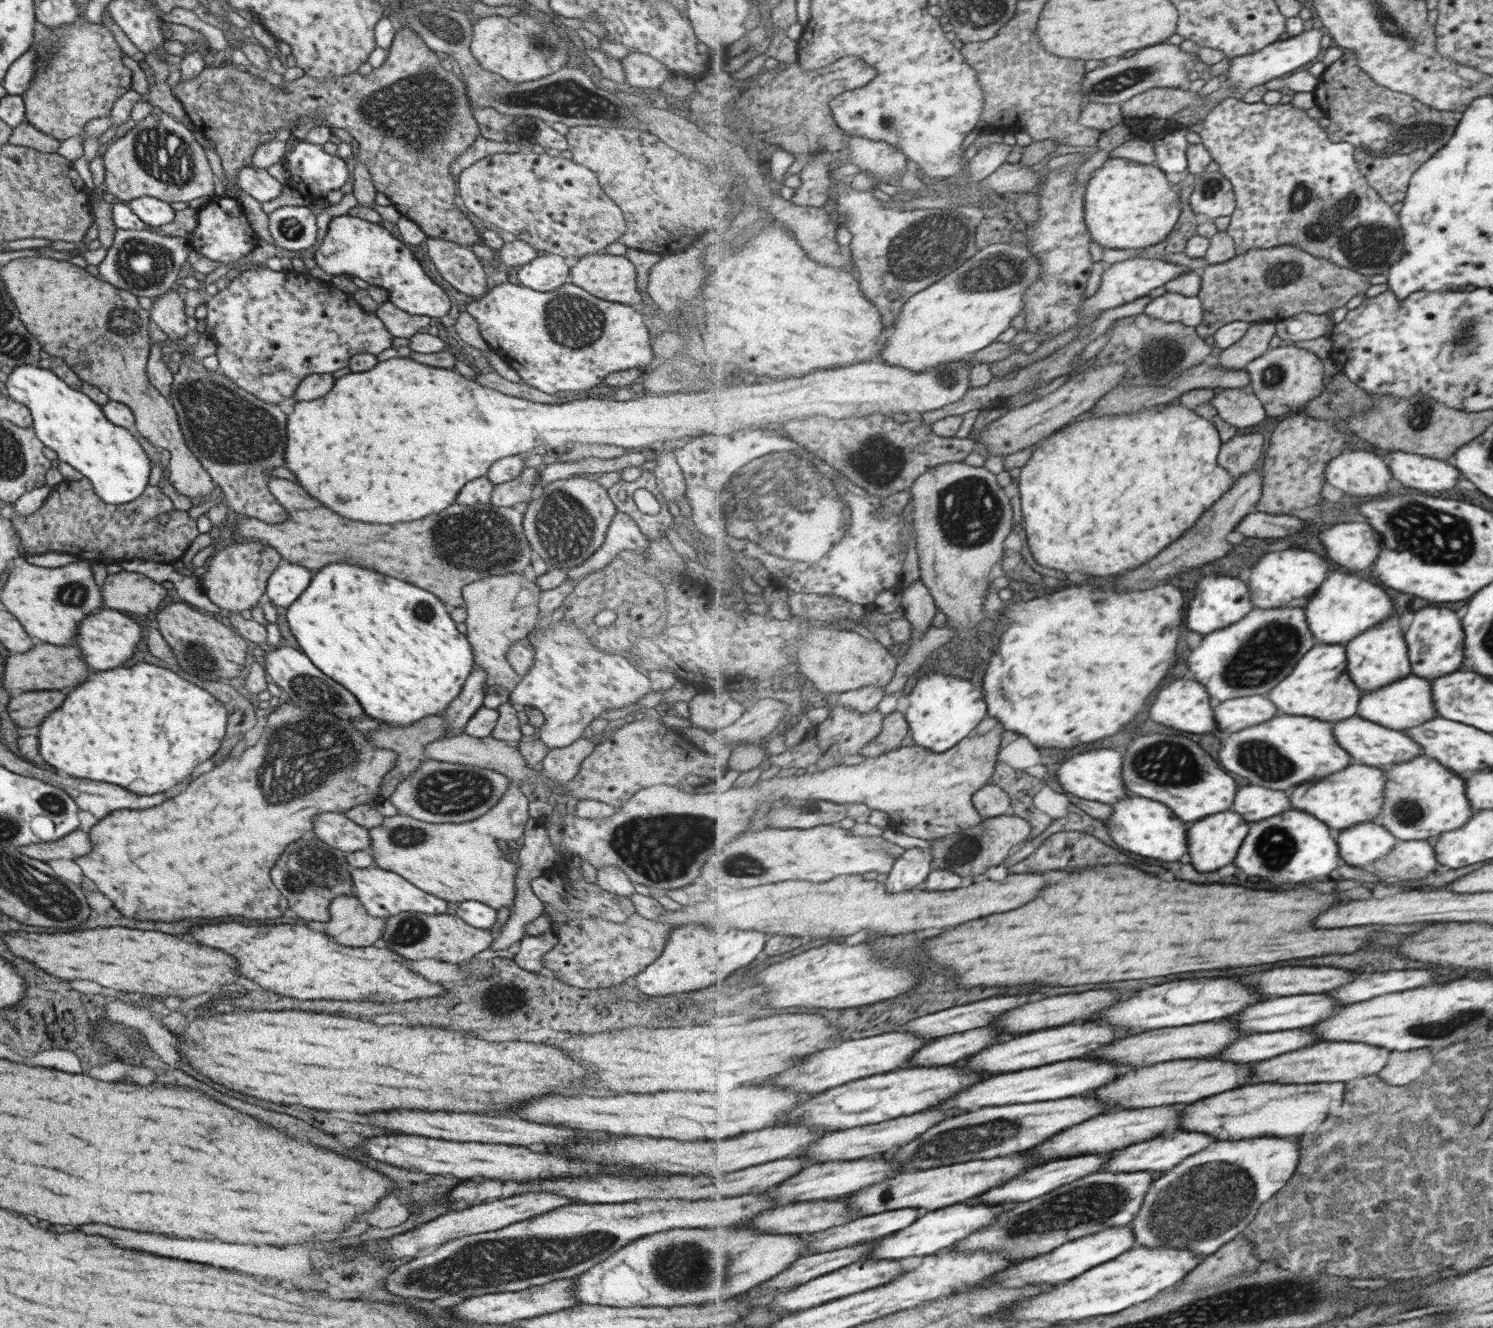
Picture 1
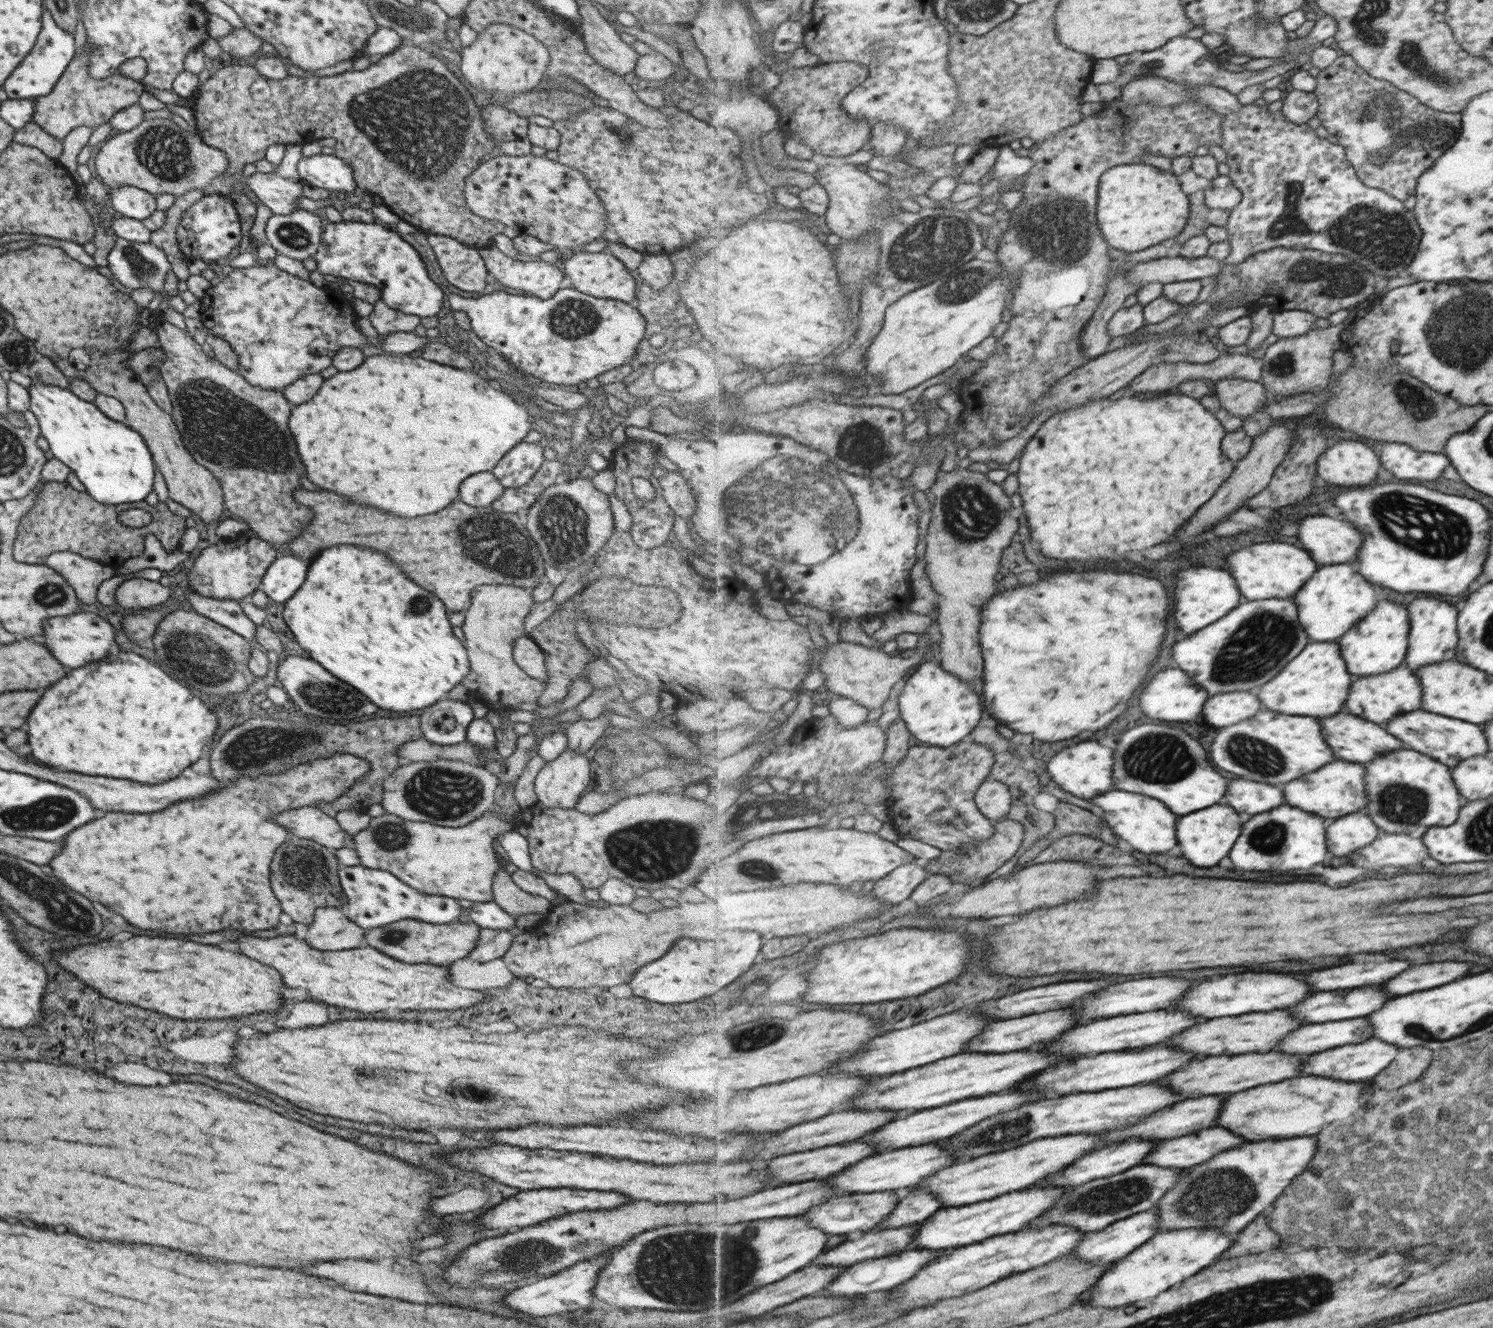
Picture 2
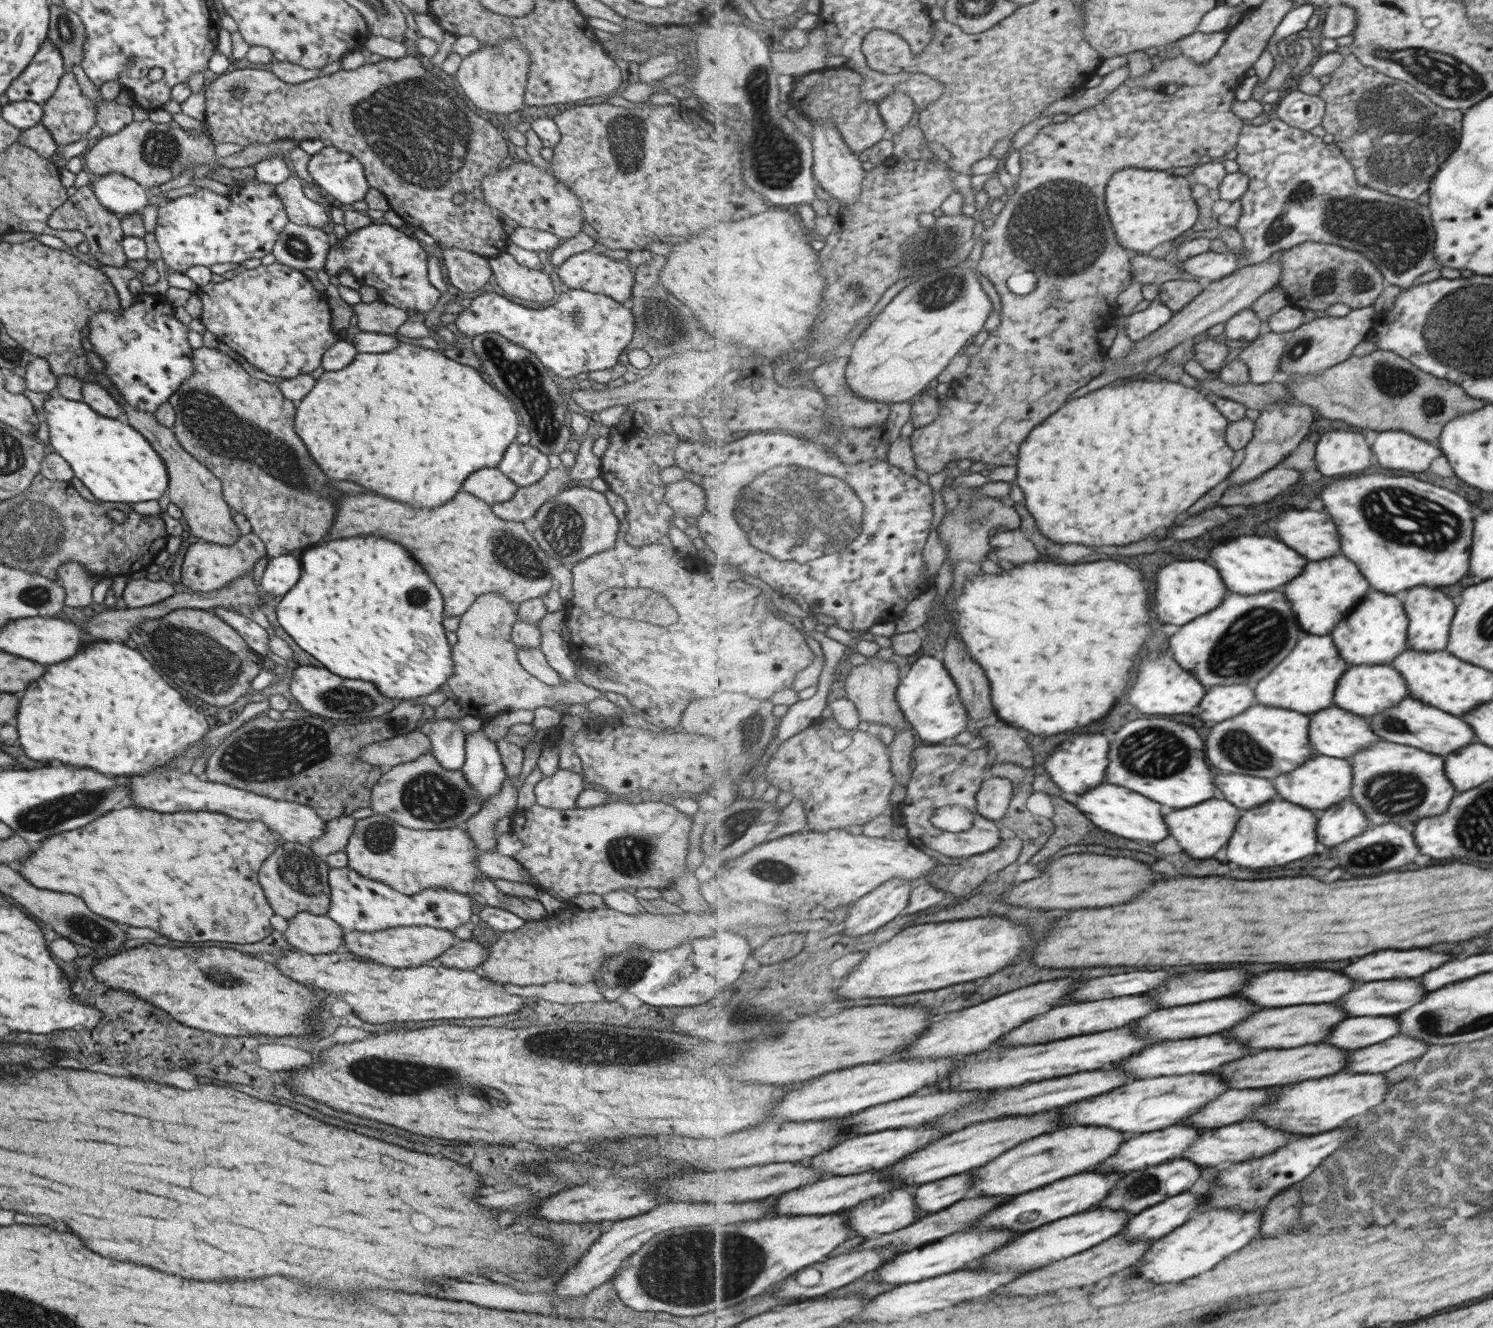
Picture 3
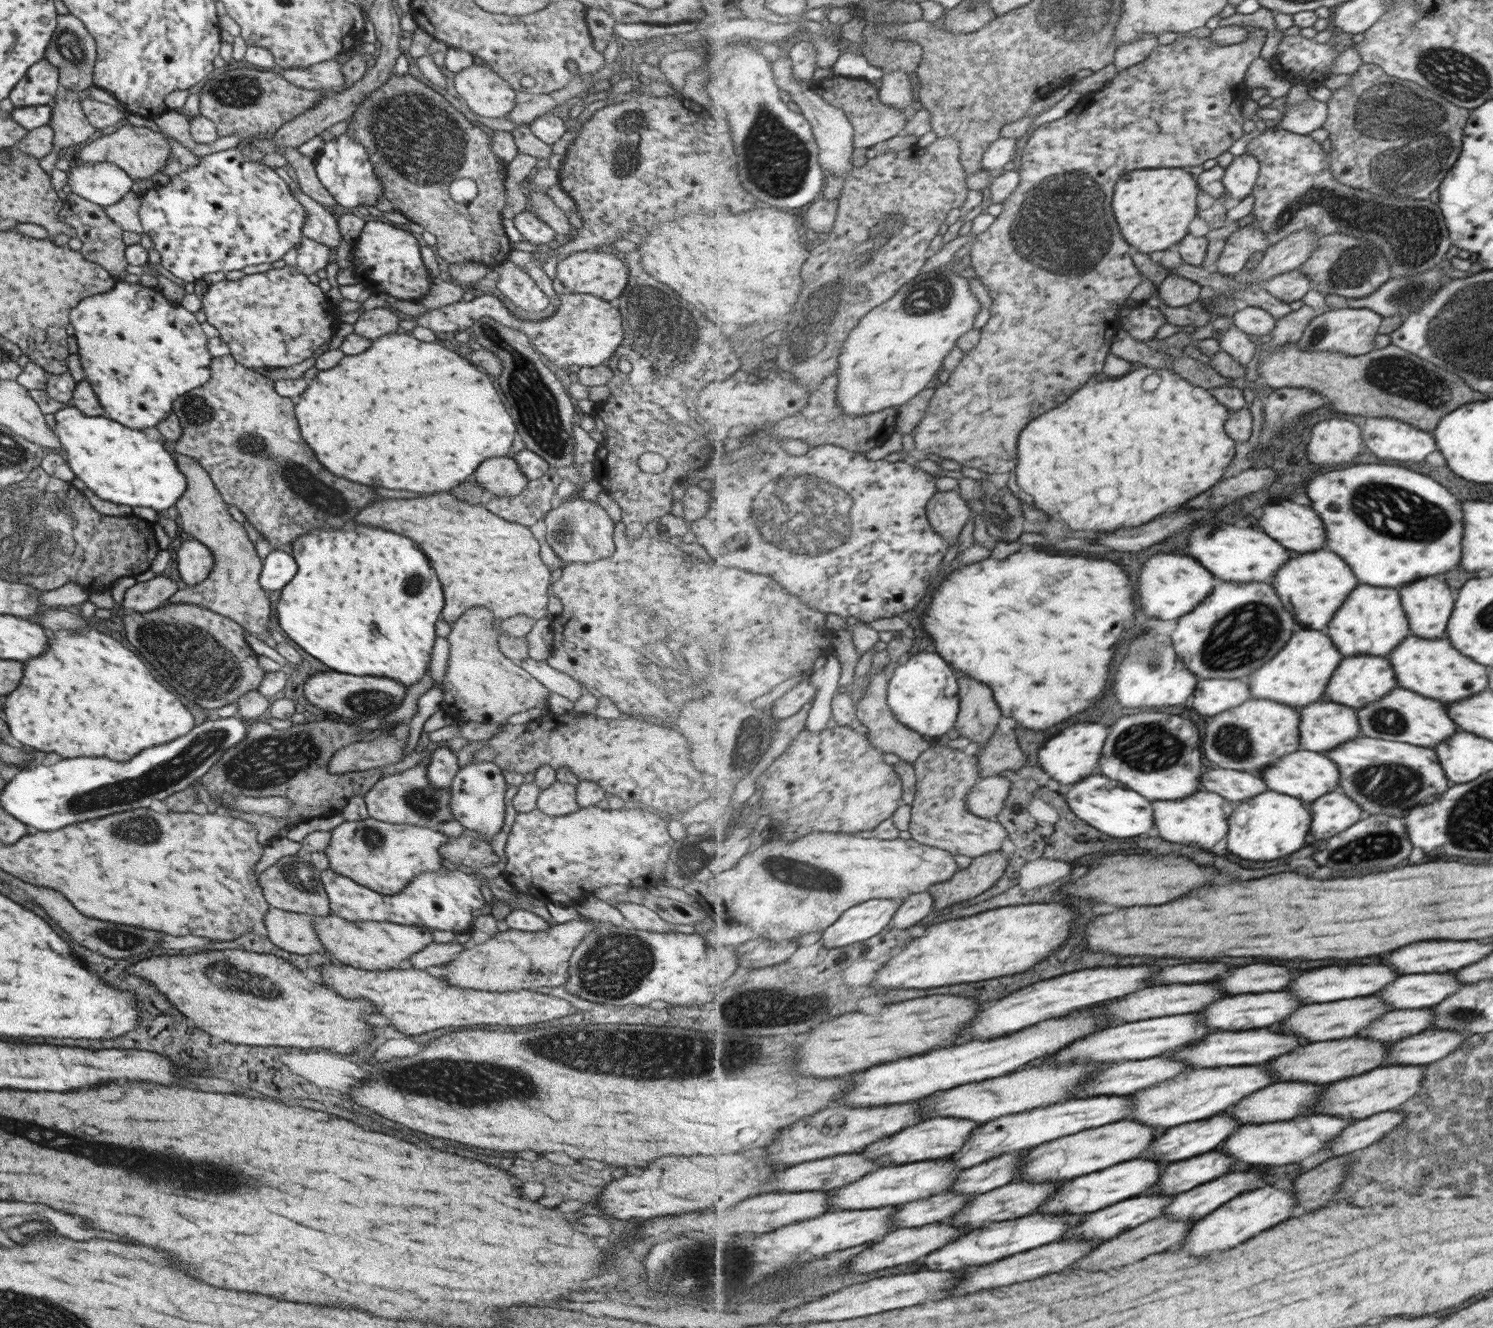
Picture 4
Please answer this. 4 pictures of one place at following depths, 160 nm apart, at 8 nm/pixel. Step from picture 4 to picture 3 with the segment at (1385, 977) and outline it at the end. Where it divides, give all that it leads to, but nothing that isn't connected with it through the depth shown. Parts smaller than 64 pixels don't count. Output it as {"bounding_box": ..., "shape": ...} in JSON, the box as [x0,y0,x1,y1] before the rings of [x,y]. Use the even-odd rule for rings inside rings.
{"bounding_box":[1235,970,1357,1008],"shape":[[[1275,970],[1275,972],[1265,972],[1261,976],[1255,976],[1235,996],[1243,996],[1257,1006],[1285,1008],[1285,1006],[1297,1006],[1297,1004],[1335,1002],[1343,994],[1351,992],[1355,986],[1357,986],[1357,982],[1349,980],[1343,974],[1331,972],[1331,970]]]}

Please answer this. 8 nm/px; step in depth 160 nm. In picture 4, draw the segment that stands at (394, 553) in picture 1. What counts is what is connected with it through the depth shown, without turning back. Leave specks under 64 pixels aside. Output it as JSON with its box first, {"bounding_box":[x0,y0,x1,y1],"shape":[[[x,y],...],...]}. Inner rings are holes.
{"bounding_box":[349,492,550,624],"shape":[[[447,492],[443,494],[437,493],[434,495],[420,496],[419,498],[377,500],[377,502],[373,502],[373,504],[369,504],[369,506],[365,506],[365,508],[363,508],[363,510],[361,510],[361,512],[359,512],[359,514],[357,514],[357,516],[355,516],[349,524],[351,526],[361,525],[382,529],[383,531],[404,535],[406,538],[415,542],[421,549],[421,552],[427,556],[427,560],[431,562],[431,568],[435,570],[435,574],[437,574],[437,578],[439,578],[439,582],[441,582],[444,603],[440,612],[440,618],[449,624],[452,624],[454,620],[457,620],[457,618],[459,618],[465,610],[472,609],[471,606],[483,606],[486,609],[489,609],[494,614],[495,624],[499,624],[502,620],[505,620],[510,616],[515,616],[516,614],[524,614],[525,616],[532,618],[533,622],[545,617],[548,595],[547,592],[548,586],[550,585],[550,571],[539,558],[539,547],[537,541],[534,540],[527,527],[520,526],[519,524],[513,522],[506,522],[504,519],[498,518],[496,515],[488,512],[484,506],[480,504],[473,504],[473,506],[469,506],[467,502],[459,502],[459,499],[453,498],[453,496]]]}

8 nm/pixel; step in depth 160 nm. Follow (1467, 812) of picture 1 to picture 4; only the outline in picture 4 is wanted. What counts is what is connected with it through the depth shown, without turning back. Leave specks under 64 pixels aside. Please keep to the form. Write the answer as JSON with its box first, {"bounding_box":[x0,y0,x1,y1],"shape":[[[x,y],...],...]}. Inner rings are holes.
{"bounding_box":[1326,736,1451,818],"shape":[[[1365,736],[1351,740],[1349,744],[1326,754],[1337,762],[1337,766],[1341,766],[1341,791],[1369,814],[1387,814],[1401,818],[1414,806],[1431,804],[1451,785],[1447,782],[1444,769],[1437,764],[1435,752],[1421,746]]]}

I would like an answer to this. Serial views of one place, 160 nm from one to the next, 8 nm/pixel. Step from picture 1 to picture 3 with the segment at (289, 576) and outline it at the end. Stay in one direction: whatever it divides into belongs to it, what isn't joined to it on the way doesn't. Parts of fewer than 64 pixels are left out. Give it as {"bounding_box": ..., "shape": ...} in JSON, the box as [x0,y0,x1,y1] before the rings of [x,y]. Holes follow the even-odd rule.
{"bounding_box":[259,556,300,597],"shape":[[[293,556],[271,557],[261,574],[259,588],[263,594],[282,597],[293,588],[300,571],[300,562]]]}

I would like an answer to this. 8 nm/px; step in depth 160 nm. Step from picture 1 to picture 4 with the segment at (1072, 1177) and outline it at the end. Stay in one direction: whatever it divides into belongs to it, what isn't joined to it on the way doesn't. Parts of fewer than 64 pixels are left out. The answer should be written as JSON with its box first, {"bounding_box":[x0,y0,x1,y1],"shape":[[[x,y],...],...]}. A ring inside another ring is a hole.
{"bounding_box":[1141,1114,1245,1163],"shape":[[[1219,1114],[1217,1118],[1211,1117],[1194,1123],[1181,1123],[1178,1127],[1167,1129],[1162,1135],[1159,1135],[1141,1157],[1167,1163],[1190,1159],[1215,1150],[1223,1141],[1231,1137],[1235,1130],[1240,1129],[1243,1125],[1245,1124],[1241,1124],[1238,1118],[1227,1116],[1227,1114],[1225,1116]]]}

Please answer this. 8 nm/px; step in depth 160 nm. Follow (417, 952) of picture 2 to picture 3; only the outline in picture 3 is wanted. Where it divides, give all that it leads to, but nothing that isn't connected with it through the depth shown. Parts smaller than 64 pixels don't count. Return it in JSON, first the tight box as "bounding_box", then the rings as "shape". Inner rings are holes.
{"bounding_box":[342,926,456,968],"shape":[[[394,926],[375,932],[345,932],[342,945],[351,954],[368,958],[370,961],[393,968],[413,968],[425,965],[443,954],[456,941],[452,931],[430,926]]]}

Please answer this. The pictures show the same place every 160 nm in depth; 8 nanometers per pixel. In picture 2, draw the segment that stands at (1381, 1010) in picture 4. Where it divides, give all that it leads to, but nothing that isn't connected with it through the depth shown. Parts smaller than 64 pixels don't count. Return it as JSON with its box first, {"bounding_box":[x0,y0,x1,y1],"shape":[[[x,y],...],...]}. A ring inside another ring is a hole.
{"bounding_box":[1161,1010,1301,1056],"shape":[[[1273,1010],[1273,1012],[1261,1012],[1261,1014],[1243,1014],[1241,1018],[1217,1018],[1213,1022],[1203,1022],[1176,1034],[1161,1045],[1180,1048],[1185,1052],[1194,1052],[1204,1056],[1221,1056],[1221,1054],[1247,1054],[1247,1052],[1271,1052],[1277,1044],[1277,1040],[1283,1040],[1287,1032],[1301,1028],[1301,1022],[1297,1022],[1291,1012],[1287,1010]]]}

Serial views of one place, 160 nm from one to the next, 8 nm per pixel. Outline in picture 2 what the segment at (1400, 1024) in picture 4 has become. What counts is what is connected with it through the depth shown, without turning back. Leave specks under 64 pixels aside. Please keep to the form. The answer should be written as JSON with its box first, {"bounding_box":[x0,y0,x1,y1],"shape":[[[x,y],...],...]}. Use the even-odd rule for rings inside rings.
{"bounding_box":[1275,1018,1373,1054],"shape":[[[1365,1018],[1307,1024],[1283,1038],[1275,1050],[1281,1050],[1285,1054],[1315,1054],[1345,1044],[1357,1044],[1373,1036],[1371,1026]]]}

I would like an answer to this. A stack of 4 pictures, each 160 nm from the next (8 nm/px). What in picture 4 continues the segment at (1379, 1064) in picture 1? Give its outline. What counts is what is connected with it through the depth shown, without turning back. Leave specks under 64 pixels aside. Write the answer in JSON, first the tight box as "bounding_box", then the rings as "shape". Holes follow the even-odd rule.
{"bounding_box":[1387,1028,1467,1065],"shape":[[[1429,1028],[1409,1038],[1390,1043],[1387,1065],[1424,1065],[1447,1057],[1467,1035],[1441,1028]]]}

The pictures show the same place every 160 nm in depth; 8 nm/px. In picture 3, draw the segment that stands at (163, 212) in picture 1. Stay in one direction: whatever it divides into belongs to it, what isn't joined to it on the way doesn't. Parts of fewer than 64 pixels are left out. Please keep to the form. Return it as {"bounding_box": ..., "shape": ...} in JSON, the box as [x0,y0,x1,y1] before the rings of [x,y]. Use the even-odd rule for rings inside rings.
{"bounding_box":[87,172,148,216],"shape":[[[116,172],[98,176],[87,185],[100,205],[118,216],[132,214],[148,204],[146,188]]]}

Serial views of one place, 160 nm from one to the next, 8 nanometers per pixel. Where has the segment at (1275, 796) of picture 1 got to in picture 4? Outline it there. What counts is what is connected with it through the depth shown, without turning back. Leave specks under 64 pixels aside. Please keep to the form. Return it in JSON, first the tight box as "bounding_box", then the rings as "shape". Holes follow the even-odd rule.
{"bounding_box":[1203,768,1269,802],"shape":[[[1223,768],[1209,770],[1207,774],[1203,774],[1203,786],[1205,790],[1213,790],[1233,802],[1241,802],[1269,790],[1267,784],[1253,774]]]}

